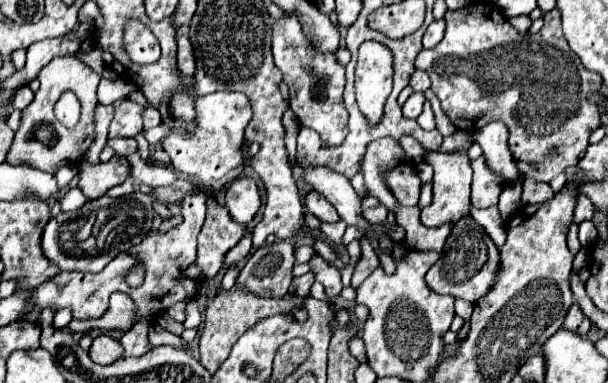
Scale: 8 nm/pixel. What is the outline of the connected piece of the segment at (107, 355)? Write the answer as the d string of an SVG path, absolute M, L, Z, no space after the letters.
M99 335L99 337L93 339L89 357L91 357L95 363L111 365L111 363L115 363L117 359L123 357L123 347L121 347L121 343L119 343L117 339L107 337L107 335Z

